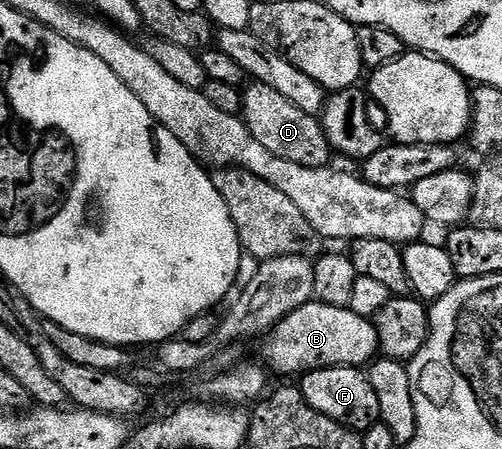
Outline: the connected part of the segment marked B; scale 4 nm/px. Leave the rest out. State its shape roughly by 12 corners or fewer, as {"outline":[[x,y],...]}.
{"outline":[[315,300],[259,343],[273,374],[364,368],[373,319]]}

